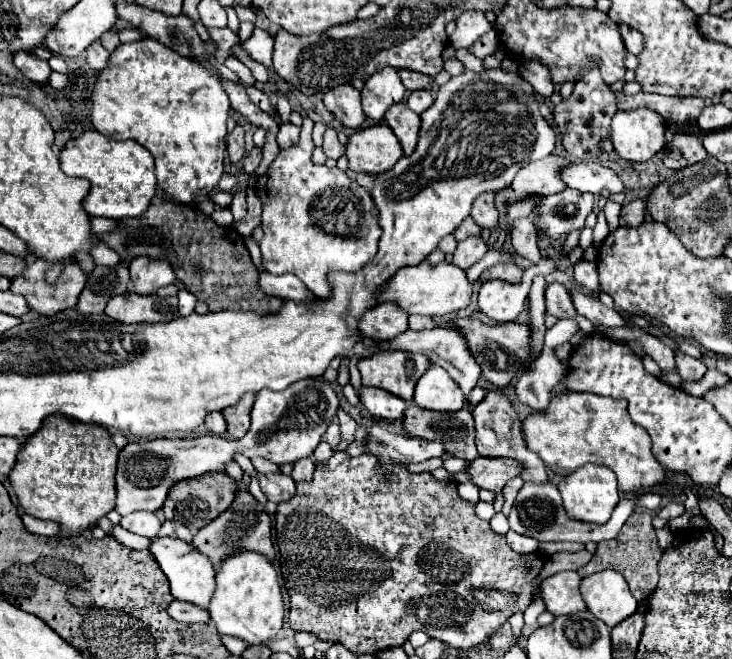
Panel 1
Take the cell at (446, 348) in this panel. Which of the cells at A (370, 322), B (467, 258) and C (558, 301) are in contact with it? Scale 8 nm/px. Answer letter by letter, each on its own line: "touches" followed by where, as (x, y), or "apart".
A: touches (394, 337)
B: apart
C: apart

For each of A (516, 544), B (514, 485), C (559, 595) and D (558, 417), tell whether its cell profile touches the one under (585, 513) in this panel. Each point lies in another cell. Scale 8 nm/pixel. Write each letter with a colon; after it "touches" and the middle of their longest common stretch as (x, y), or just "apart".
A: apart
B: apart
C: apart
D: touches (604, 466)

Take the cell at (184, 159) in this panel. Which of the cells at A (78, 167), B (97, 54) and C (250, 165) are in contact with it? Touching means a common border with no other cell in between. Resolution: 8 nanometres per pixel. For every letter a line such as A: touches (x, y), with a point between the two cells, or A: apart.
A: touches (136, 142)
B: touches (106, 65)
C: apart

